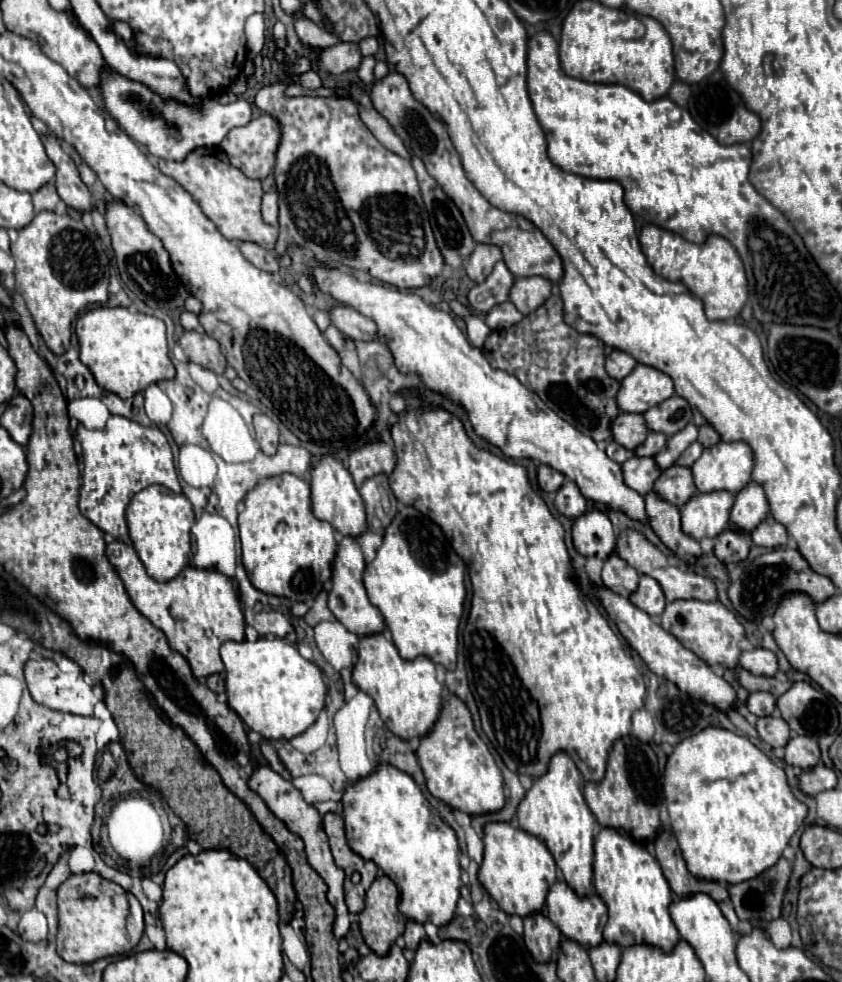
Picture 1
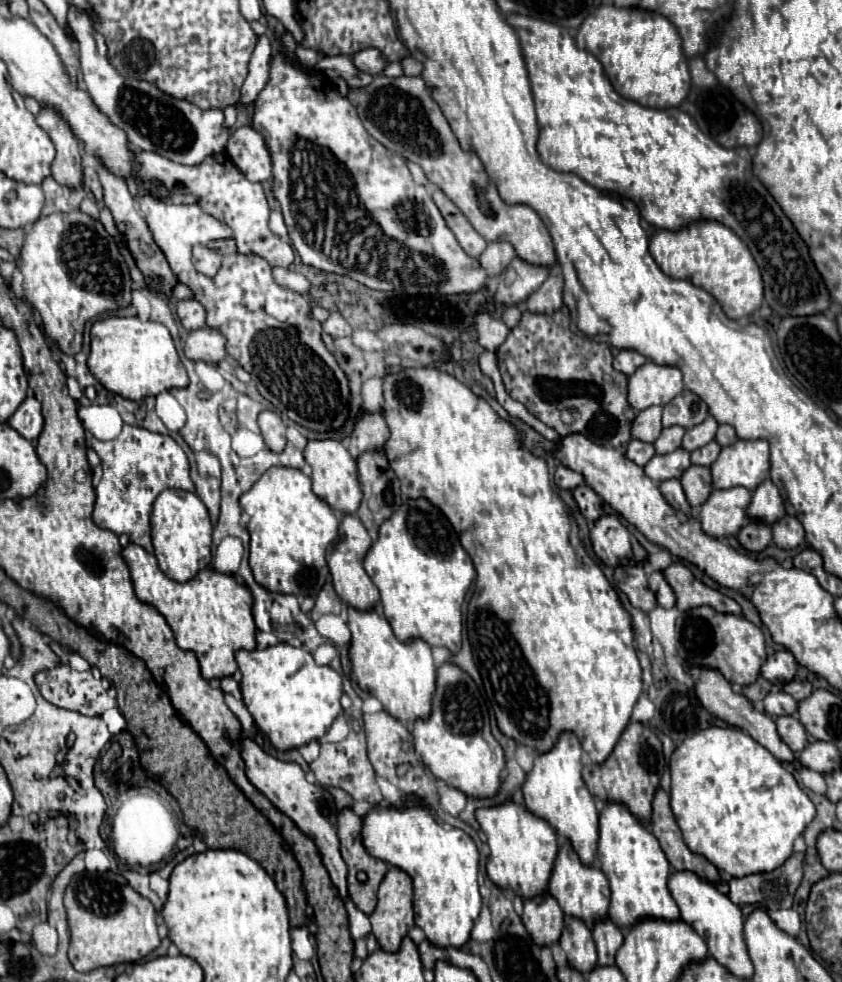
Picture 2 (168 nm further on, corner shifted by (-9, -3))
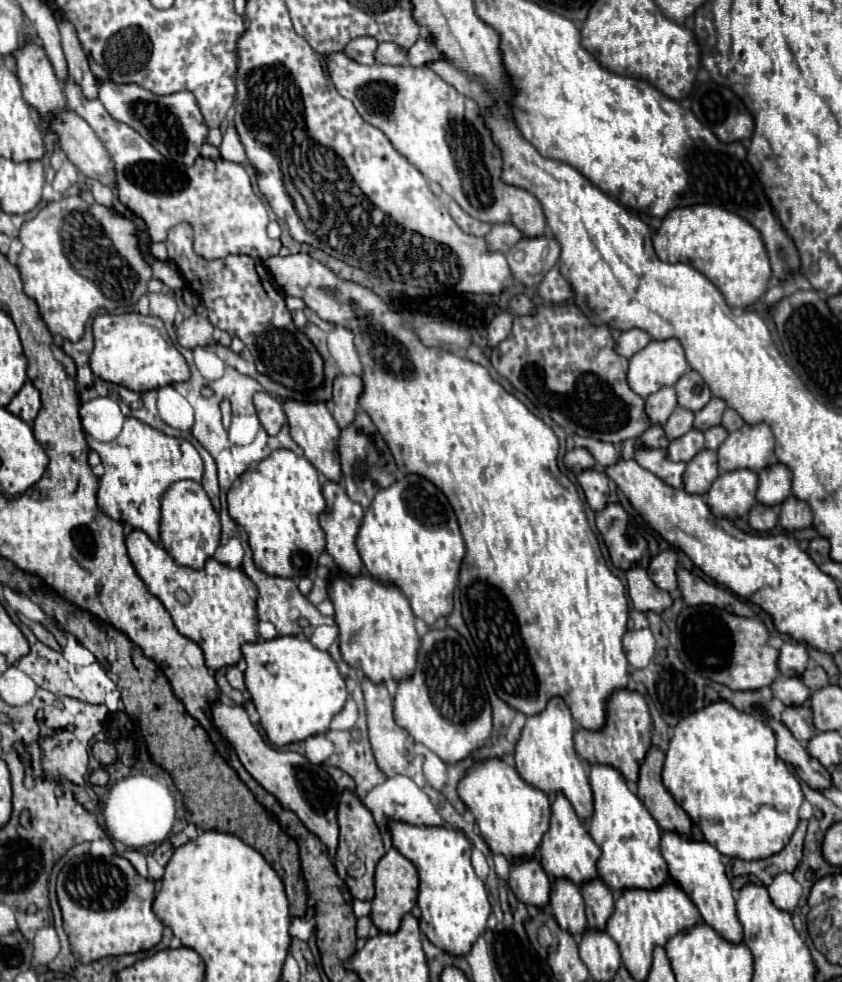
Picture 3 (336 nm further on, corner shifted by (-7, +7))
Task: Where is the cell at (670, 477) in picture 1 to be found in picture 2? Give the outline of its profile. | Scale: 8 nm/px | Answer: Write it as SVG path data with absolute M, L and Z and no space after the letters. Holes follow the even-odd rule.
M689 466L689 470L685 470L679 480L693 508L699 508L711 494L711 474L705 466Z

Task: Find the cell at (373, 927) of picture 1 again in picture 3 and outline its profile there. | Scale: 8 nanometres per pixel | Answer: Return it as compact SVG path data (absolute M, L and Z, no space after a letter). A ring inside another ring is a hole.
M391 848L377 864L375 868L375 898L371 900L371 920L373 924L381 930L381 932L389 932L393 934L399 924L401 918L413 910L413 906L417 904L417 888L419 888L419 876L417 870L413 868L413 864L395 848ZM415 880L415 884L413 884Z

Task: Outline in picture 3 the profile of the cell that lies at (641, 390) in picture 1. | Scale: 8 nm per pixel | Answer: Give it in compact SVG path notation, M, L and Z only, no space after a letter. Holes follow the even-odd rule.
M651 340L629 360L627 382L643 398L663 386L673 386L687 370L685 352L679 340Z

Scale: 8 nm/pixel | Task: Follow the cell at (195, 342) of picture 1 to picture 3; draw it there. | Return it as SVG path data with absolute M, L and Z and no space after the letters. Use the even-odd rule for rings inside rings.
M201 314L185 318L175 332L177 332L177 342L189 350L197 346L209 346L213 342L213 324L207 320L207 316Z

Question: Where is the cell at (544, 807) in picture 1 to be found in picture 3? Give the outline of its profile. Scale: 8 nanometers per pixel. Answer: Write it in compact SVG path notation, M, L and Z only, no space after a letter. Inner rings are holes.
M553 696L547 702L547 708L539 712L539 716L529 716L525 720L519 740L515 742L513 758L517 772L525 782L529 782L531 786L543 792L563 792L573 804L579 818L585 820L593 814L593 794L583 762L573 746L573 732L575 732L575 724L567 704L563 702L563 698Z

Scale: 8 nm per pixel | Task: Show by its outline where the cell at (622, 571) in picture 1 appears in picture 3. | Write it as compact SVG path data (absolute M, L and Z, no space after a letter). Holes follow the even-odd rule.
M643 568L627 570L627 586L629 586L629 596L633 600L633 606L639 612L651 610L661 614L665 608L673 604L673 598L661 588L657 588Z

